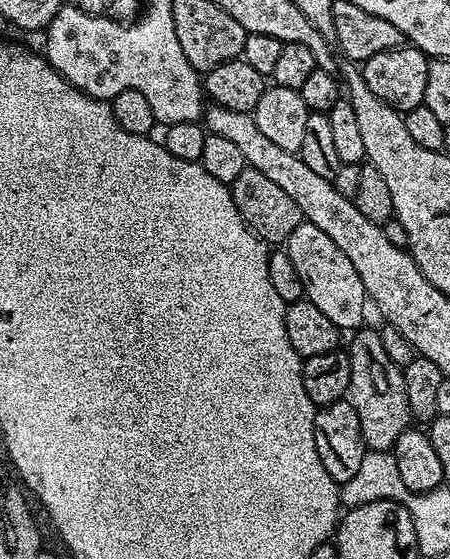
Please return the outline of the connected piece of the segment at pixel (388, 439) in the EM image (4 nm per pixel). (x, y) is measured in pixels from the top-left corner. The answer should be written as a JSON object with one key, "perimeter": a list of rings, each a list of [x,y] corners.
{"perimeter":[[[358,329],[349,336],[348,354],[352,365],[352,377],[348,402],[356,409],[356,417],[360,417],[362,442],[372,451],[390,451],[396,437],[411,426],[412,416],[408,405],[408,393],[404,389],[402,368],[397,367],[384,350],[384,341],[380,341],[378,331]]]}

